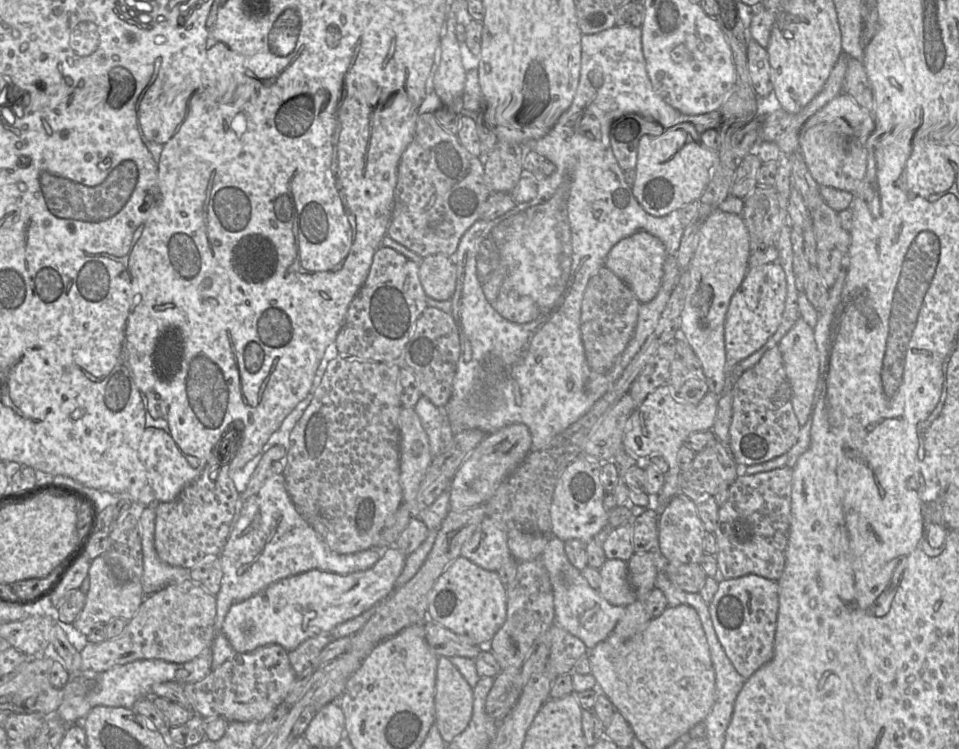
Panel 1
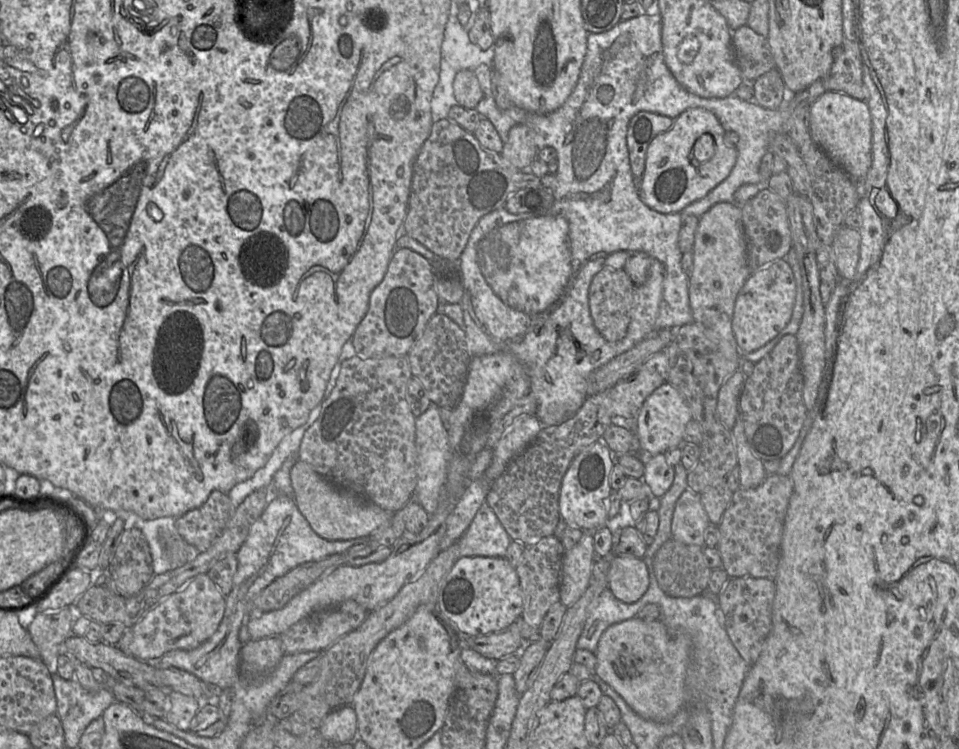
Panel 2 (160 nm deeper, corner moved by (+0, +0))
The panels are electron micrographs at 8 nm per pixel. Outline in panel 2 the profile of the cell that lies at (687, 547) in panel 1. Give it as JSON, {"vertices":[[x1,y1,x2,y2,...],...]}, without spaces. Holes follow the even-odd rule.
{"vertices":[[686,489,676,502,671,533,676,541,705,546,705,532,710,526,708,515,701,503,700,494]]}

